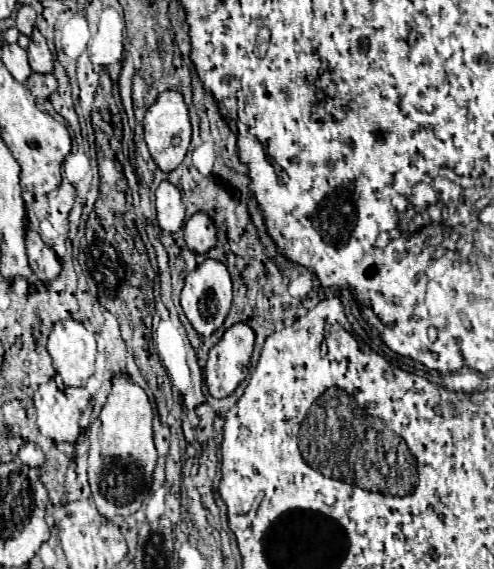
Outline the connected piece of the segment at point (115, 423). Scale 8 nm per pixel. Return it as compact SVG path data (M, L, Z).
M125 374L113 376L111 394L99 416L99 430L89 438L89 484L91 498L103 518L131 516L151 492L151 474L157 462L151 430L153 410L143 388L133 384Z

